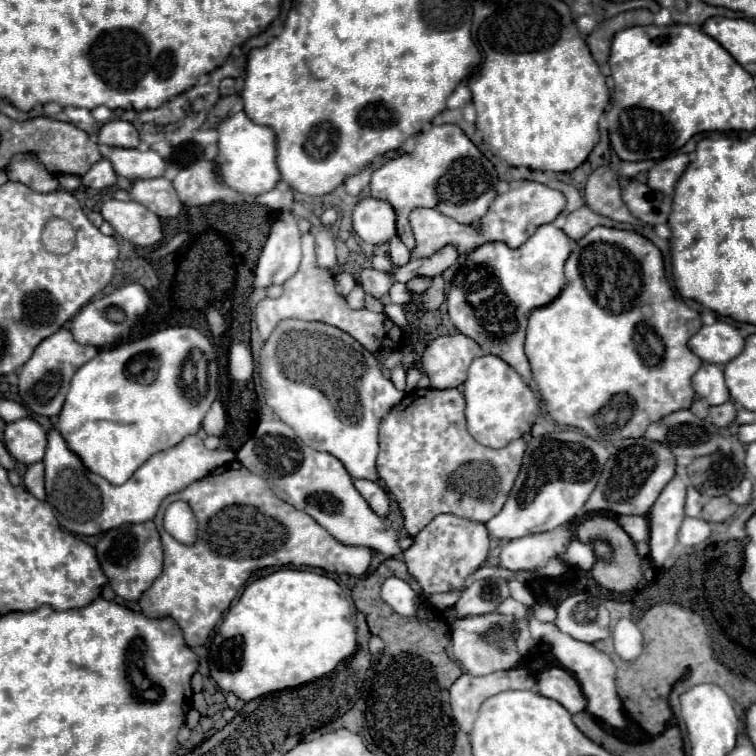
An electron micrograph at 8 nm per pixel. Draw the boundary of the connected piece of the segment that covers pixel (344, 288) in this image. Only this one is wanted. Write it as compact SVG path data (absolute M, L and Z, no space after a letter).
M337 273L335 275L335 287L337 287L337 293L345 297L355 287L355 281L349 273Z

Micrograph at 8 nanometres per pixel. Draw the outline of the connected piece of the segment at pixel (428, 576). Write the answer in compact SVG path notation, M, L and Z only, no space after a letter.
M437 515L415 537L413 545L403 553L409 573L419 581L425 595L453 591L463 585L467 575L477 571L489 553L489 531L485 523L457 515Z

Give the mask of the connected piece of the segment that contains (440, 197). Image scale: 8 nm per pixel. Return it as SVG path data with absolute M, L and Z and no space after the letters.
M431 125L417 135L415 149L411 153L403 153L403 155L387 161L383 167L373 171L369 189L371 189L373 199L387 201L395 209L395 213L397 213L397 235L407 245L407 249L413 251L415 249L415 237L413 237L413 231L411 231L411 225L409 225L409 213L413 209L431 207L431 209L437 209L441 215L455 219L457 223L471 225L473 221L479 221L487 213L489 205L497 197L495 185L497 185L497 171L495 171L493 163L469 141L469 137L457 125Z

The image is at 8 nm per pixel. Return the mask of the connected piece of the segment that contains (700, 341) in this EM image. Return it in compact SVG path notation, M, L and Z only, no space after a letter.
M725 321L703 325L689 341L689 347L695 355L699 355L707 363L717 365L725 365L727 361L735 359L743 351L743 345L745 339L733 325Z

